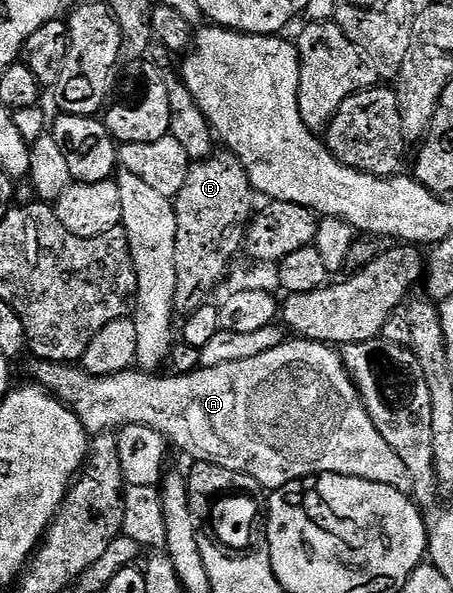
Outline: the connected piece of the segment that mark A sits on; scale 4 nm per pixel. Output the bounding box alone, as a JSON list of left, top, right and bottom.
[31,337,413,495]

